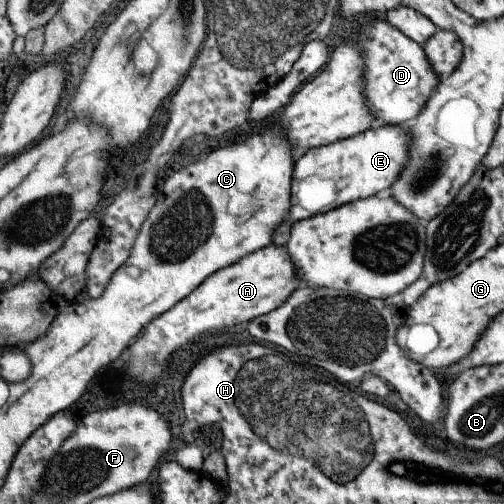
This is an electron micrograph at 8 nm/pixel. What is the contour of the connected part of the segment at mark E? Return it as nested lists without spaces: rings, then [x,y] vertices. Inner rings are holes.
[[[376,124],[365,132],[357,133],[355,136],[338,140],[317,148],[310,148],[296,156],[289,199],[289,212],[282,225],[277,227],[272,234],[271,244],[283,246],[288,239],[289,227],[298,220],[315,216],[337,208],[342,204],[364,199],[390,187],[393,181],[400,175],[401,169],[408,159],[408,148],[410,147],[410,136],[406,125],[383,125]]]

